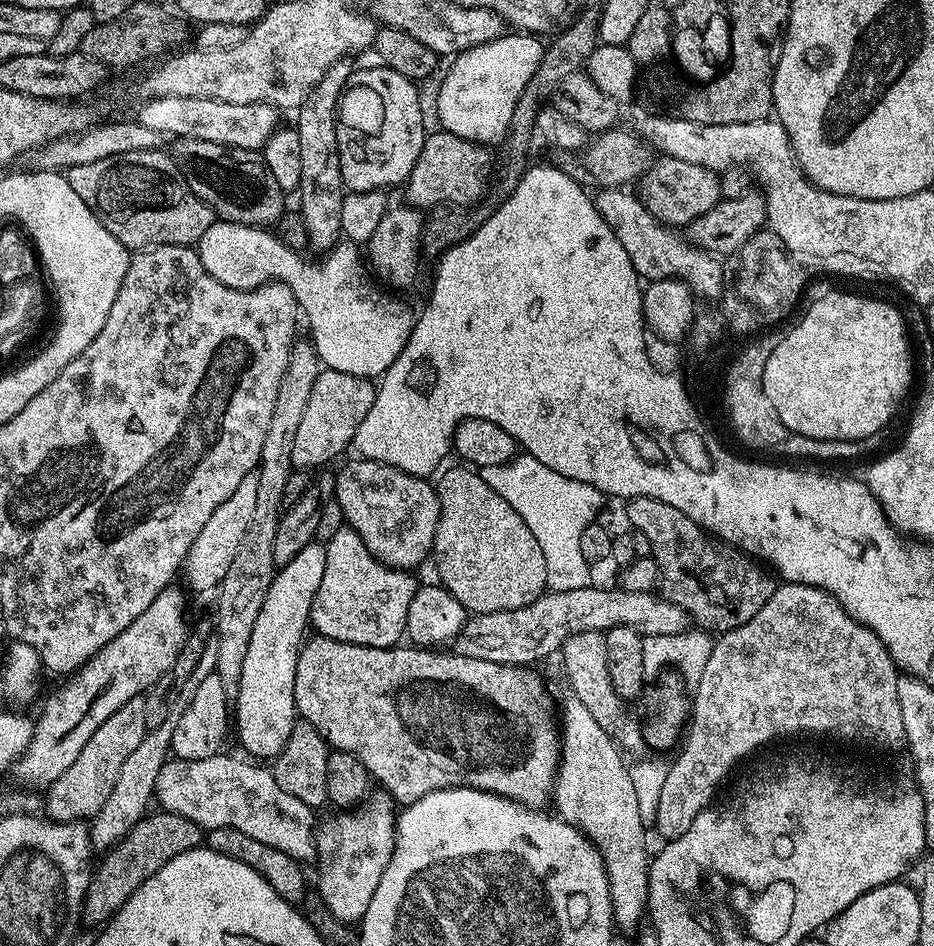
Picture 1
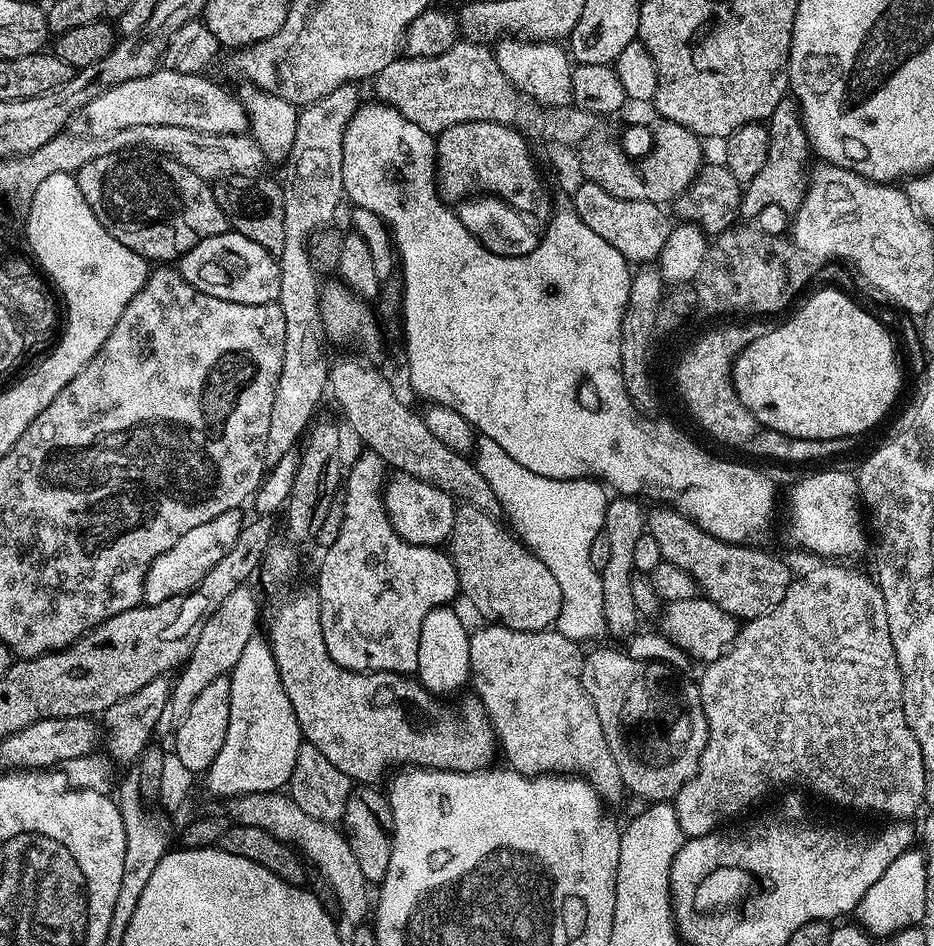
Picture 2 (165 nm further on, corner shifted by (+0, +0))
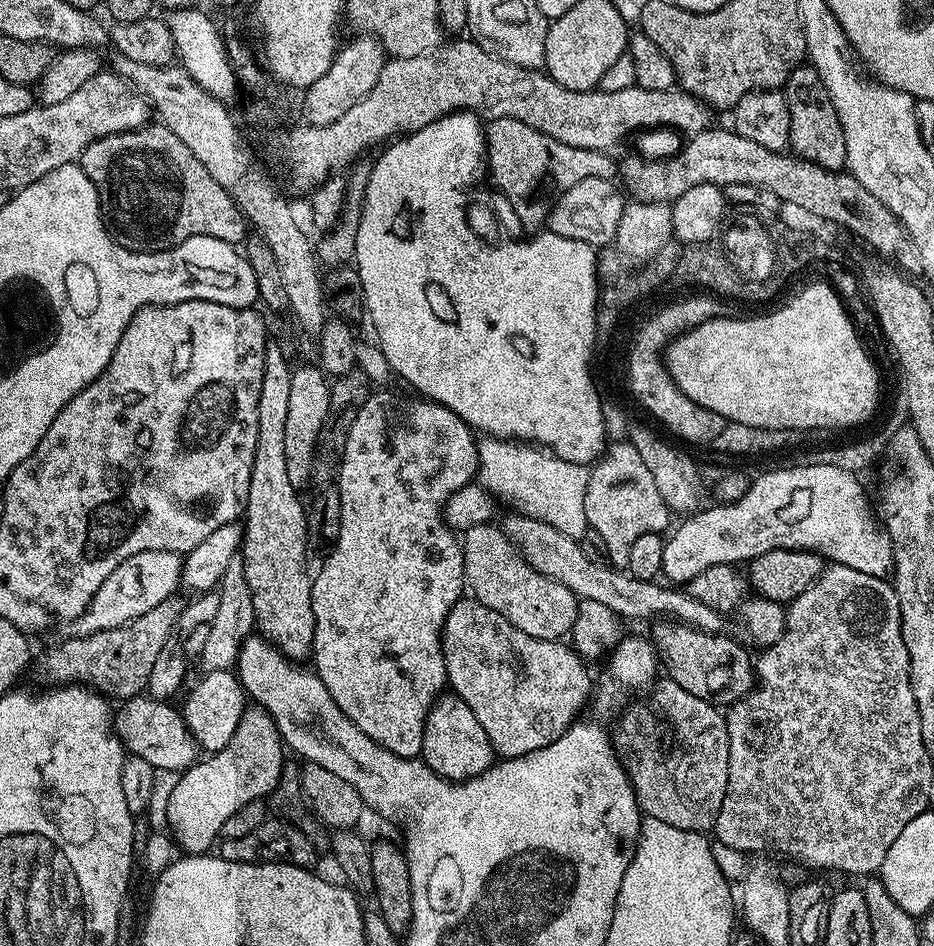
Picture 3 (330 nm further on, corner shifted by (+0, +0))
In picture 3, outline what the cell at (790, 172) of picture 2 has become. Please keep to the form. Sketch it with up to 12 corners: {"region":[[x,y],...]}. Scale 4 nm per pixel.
{"region":[[793,70],[782,91],[791,151],[831,172],[846,138],[822,78]]}

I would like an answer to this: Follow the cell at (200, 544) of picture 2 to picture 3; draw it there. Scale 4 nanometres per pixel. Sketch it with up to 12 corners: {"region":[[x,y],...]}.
{"region":[[146,550],[102,582],[71,631],[110,630],[181,587],[181,553]]}

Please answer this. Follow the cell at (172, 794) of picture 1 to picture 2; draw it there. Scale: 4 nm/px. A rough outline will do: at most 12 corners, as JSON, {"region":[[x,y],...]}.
{"region":[[283,791],[246,793],[235,823],[291,844],[324,875],[339,919],[370,916],[370,882],[336,824]]}

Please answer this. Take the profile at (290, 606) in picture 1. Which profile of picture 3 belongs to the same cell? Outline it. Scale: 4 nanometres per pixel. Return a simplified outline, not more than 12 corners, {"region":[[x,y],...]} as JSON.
{"region":[[268,710],[185,768],[168,829],[207,853],[226,819],[271,795],[286,745]]}

